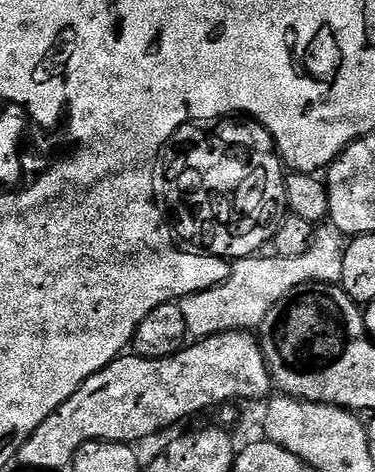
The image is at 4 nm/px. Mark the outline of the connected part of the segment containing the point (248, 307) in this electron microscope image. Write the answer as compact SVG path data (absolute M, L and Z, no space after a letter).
M316 228L315 238L311 241L309 251L296 257L256 255L238 258L231 265L231 273L217 287L201 291L183 298L178 302L181 315L185 315L185 327L192 338L202 339L218 333L236 331L255 331L263 324L265 315L284 297L303 285L314 285L320 281L326 285L341 282L341 263L345 241L334 228Z

